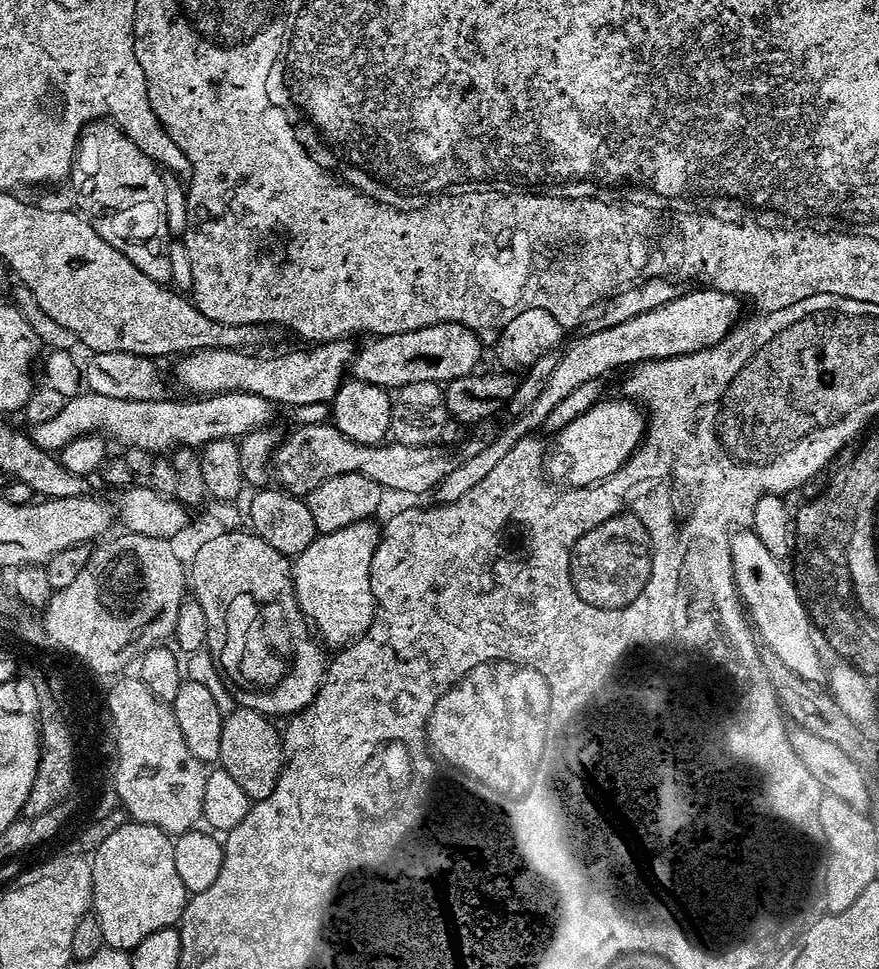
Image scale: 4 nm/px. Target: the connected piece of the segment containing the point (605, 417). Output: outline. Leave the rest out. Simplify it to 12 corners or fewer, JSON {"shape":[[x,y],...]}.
{"shape":[[601,399],[555,437],[567,483],[591,488],[640,447],[646,412]]}

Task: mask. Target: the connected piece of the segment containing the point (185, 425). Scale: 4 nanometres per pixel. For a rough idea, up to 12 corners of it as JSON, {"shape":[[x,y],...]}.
{"shape":[[81,390],[31,425],[43,452],[101,432],[168,454],[265,427],[249,392],[123,400]]}

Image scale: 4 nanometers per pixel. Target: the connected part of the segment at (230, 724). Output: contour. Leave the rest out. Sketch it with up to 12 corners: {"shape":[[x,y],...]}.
{"shape":[[263,712],[222,722],[218,764],[268,800],[284,769],[284,737]]}

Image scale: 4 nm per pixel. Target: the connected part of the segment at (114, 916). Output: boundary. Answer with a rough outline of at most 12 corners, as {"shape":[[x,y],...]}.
{"shape":[[127,822],[90,856],[109,948],[180,923],[174,840]]}

